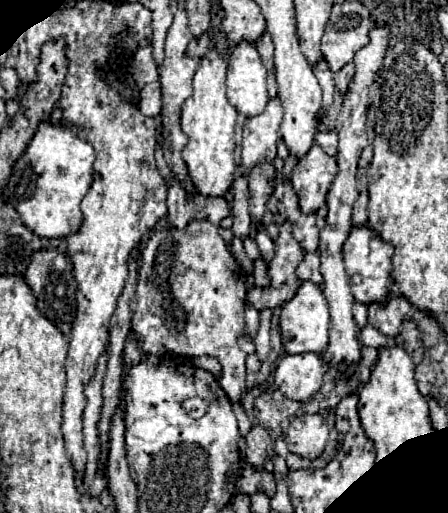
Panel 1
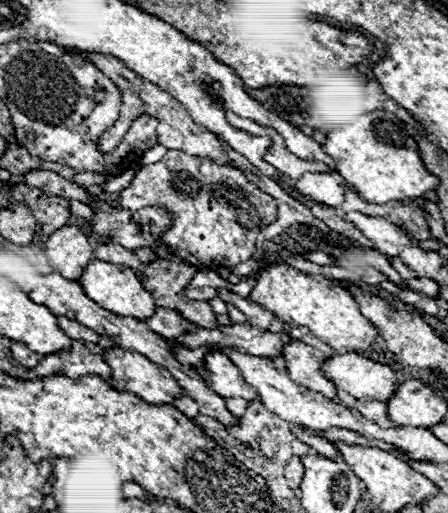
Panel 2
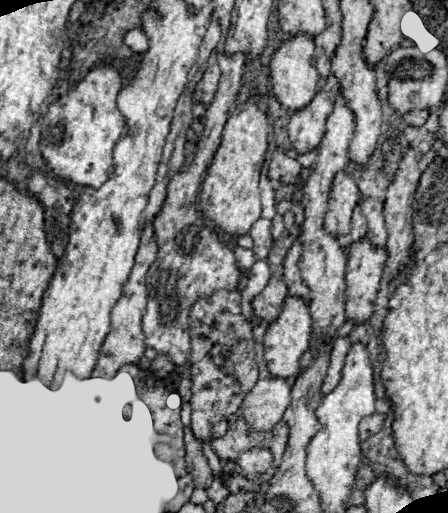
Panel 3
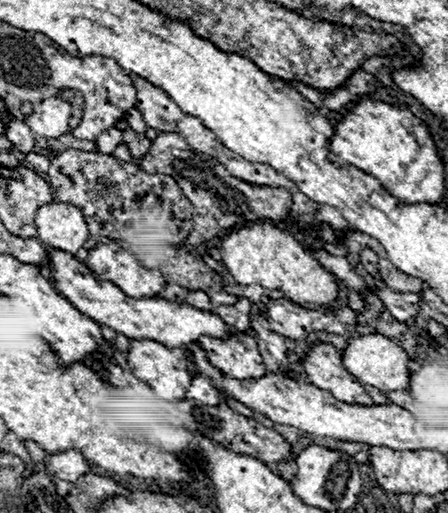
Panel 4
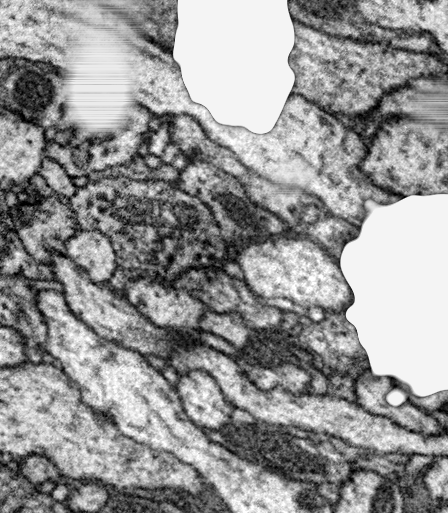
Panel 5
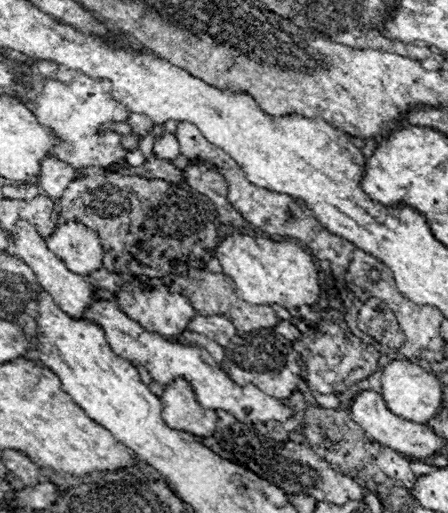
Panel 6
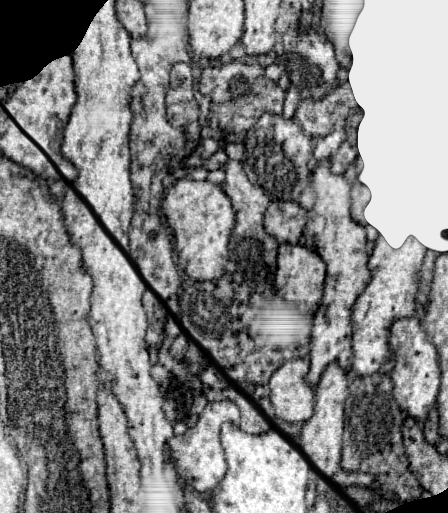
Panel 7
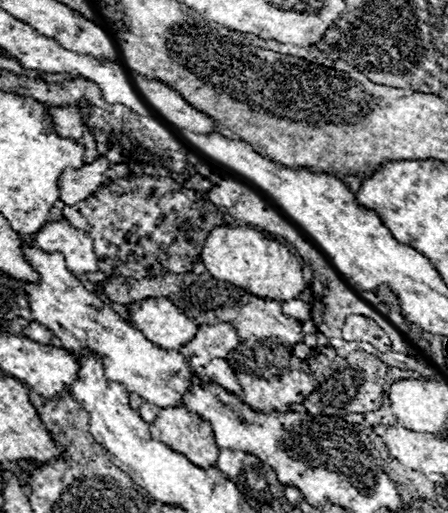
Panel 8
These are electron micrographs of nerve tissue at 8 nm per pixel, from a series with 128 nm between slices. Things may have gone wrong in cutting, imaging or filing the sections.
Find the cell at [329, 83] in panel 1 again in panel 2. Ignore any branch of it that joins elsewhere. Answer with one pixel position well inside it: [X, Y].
[328, 451]

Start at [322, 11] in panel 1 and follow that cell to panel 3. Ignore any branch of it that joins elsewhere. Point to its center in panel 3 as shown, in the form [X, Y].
[395, 16]

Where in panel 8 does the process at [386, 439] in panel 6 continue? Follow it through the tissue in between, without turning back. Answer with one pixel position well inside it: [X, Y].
[422, 452]

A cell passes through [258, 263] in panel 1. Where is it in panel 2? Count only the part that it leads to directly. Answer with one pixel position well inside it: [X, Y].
[202, 294]

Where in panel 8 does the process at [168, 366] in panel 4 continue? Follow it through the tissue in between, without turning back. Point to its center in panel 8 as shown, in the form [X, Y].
[185, 433]

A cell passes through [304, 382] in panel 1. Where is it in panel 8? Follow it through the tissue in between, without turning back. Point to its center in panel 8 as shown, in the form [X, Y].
[57, 236]

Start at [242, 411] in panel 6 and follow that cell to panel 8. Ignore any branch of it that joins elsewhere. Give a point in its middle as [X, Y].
[59, 301]

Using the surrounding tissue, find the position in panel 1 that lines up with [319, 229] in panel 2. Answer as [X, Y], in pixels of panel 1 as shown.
[141, 179]

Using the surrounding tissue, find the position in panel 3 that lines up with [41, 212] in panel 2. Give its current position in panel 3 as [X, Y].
[239, 444]

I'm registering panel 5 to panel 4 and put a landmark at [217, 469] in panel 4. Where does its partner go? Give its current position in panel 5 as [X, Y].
[256, 489]

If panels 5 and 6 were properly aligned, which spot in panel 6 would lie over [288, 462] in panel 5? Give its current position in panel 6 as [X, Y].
[261, 466]

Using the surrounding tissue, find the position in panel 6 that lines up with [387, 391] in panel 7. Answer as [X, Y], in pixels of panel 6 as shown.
[21, 318]

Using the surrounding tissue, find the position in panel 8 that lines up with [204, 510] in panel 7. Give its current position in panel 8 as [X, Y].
[20, 85]

